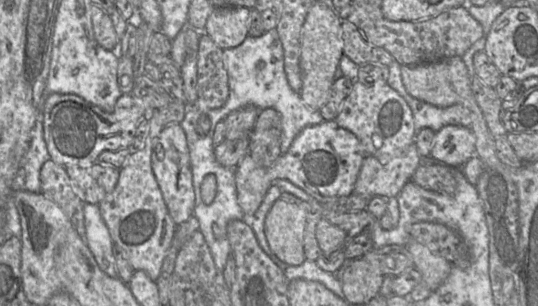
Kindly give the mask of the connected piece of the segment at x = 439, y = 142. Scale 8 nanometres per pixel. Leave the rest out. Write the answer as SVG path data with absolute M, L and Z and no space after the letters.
M447 125L433 138L430 156L443 164L462 168L475 154L475 136L470 128Z

